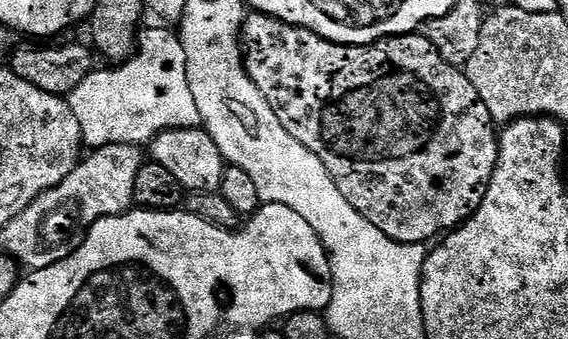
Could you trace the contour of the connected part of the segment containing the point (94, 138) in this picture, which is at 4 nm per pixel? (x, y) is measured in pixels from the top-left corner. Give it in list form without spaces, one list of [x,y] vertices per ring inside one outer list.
[[[155,26],[152,30],[144,29],[137,39],[137,49],[126,62],[118,63],[114,68],[107,68],[111,70],[99,70],[99,68],[92,69],[89,76],[85,76],[85,80],[81,82],[69,95],[66,95],[66,100],[71,105],[73,116],[77,116],[77,124],[81,124],[81,136],[83,137],[84,147],[98,148],[101,146],[108,146],[110,142],[113,144],[125,144],[126,142],[132,144],[142,143],[143,134],[144,139],[150,140],[163,130],[184,130],[190,126],[198,127],[200,125],[199,113],[197,112],[197,103],[193,100],[193,92],[189,92],[189,81],[186,80],[186,60],[185,48],[181,44],[178,33],[174,29],[162,30],[161,27]]]

